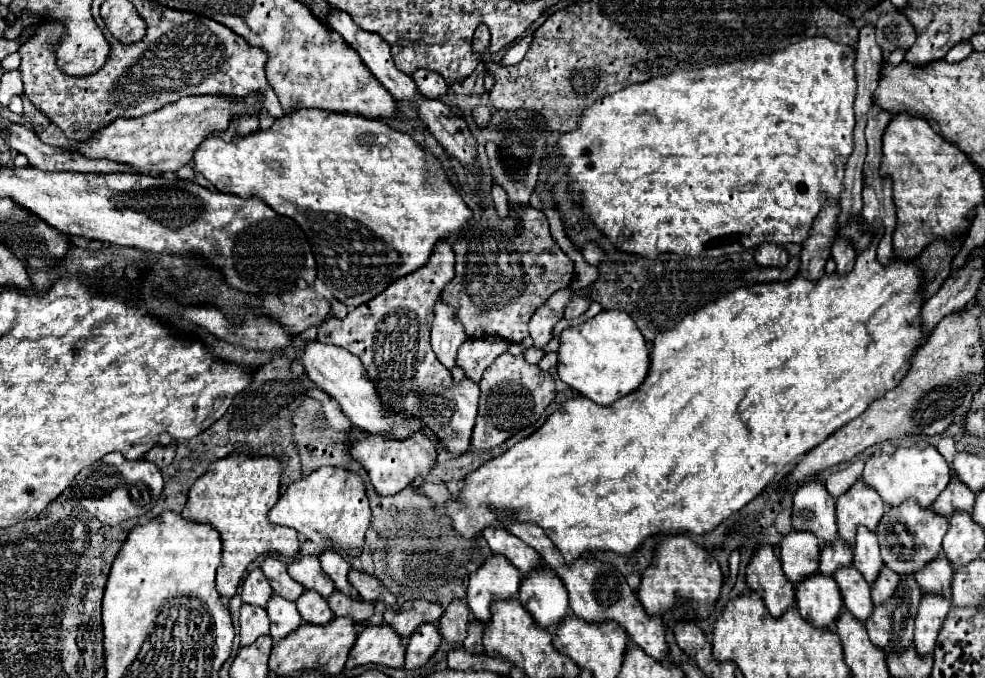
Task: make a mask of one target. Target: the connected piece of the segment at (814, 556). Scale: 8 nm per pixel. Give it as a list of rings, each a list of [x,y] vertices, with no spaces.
[[[791,531],[779,545],[781,565],[787,579],[797,585],[803,579],[811,577],[819,569],[819,541],[813,533],[795,533]]]

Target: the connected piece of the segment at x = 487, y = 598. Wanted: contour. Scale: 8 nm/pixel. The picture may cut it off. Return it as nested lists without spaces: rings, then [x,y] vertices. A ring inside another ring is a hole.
[[[505,557],[487,559],[473,575],[467,585],[467,605],[477,621],[489,623],[491,603],[513,599],[521,585],[521,573],[505,561]]]

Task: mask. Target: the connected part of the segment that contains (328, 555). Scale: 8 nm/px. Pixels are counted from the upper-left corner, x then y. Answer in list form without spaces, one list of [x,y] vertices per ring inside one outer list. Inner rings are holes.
[[[325,551],[325,553],[321,553],[319,561],[321,561],[323,571],[333,579],[337,591],[341,591],[341,593],[345,593],[345,595],[349,595],[349,597],[353,597],[353,599],[357,599],[357,601],[361,599],[361,597],[353,591],[353,587],[351,587],[351,583],[349,583],[349,579],[347,579],[347,573],[349,573],[351,567],[349,567],[349,563],[347,563],[339,553],[335,553],[335,551]]]

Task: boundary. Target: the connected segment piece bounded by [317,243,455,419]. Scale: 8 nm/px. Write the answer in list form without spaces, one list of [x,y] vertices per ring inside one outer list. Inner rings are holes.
[[[439,243],[429,263],[417,269],[417,273],[393,281],[385,293],[379,293],[373,301],[353,309],[345,319],[331,317],[318,327],[317,340],[357,355],[365,365],[367,375],[371,375],[383,407],[391,413],[403,413],[407,419],[417,417],[425,389],[435,385],[449,389],[449,385],[453,385],[449,369],[437,361],[429,345],[433,307],[443,287],[453,279],[453,261],[451,245]]]

